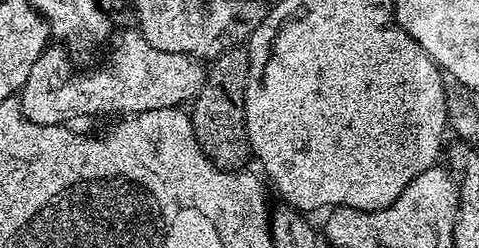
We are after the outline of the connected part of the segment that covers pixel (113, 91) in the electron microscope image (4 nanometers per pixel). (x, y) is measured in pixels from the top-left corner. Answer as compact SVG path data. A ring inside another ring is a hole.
M137 29L122 31L113 40L114 71L110 67L102 67L99 71L74 71L70 59L66 56L67 48L62 45L50 45L32 65L32 73L28 73L28 81L22 86L20 102L22 115L36 125L63 125L73 124L73 119L82 119L85 115L118 115L114 117L129 117L138 115L141 111L152 109L168 109L182 107L186 102L193 100L198 90L204 85L207 68L203 60L193 59L184 53L164 53L164 49L156 49L148 45L148 41Z

